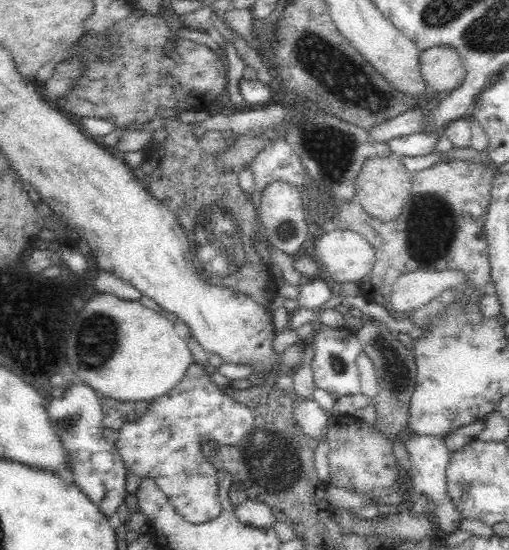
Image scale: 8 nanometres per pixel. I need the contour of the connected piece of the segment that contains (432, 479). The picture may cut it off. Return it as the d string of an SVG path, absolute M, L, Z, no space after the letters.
M405 429L399 436L402 438L402 445L406 448L412 462L412 470L409 475L411 475L411 483L414 490L418 494L425 494L432 498L432 501L436 504L434 517L436 517L436 521L444 533L450 534L456 531L456 527L458 527L458 523L462 520L462 516L456 510L454 503L451 503L451 498L447 493L445 474L451 451L446 447L445 438L434 435L414 435L408 429Z

